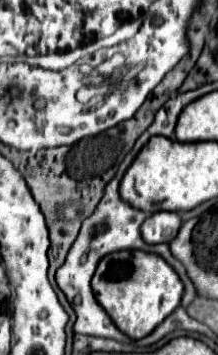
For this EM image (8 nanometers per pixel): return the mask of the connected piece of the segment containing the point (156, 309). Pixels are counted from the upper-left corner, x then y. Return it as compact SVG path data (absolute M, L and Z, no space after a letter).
M117 251L105 255L91 279L91 289L117 329L131 339L147 337L175 307L179 307L183 295L183 283L177 273L159 255L145 251Z

